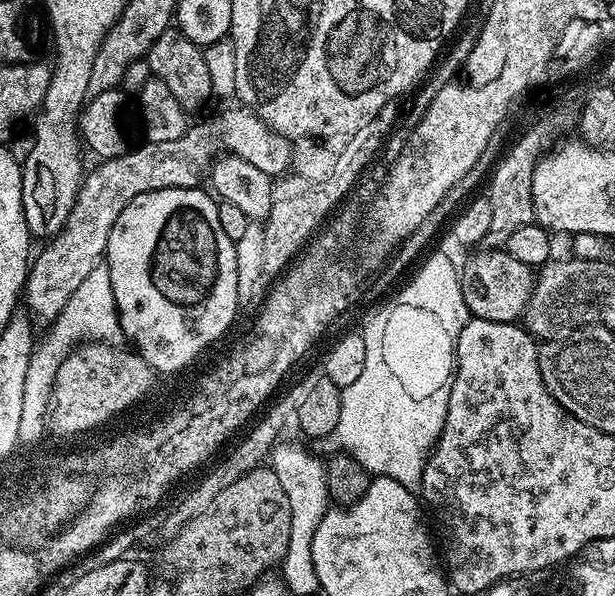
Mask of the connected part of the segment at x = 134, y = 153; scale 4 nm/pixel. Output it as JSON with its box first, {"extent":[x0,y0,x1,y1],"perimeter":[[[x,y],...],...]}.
{"extent":[24,108,292,324],"perimeter":[[[246,108],[238,110],[226,110],[219,118],[214,118],[211,122],[206,122],[203,126],[191,125],[180,140],[164,140],[163,142],[143,141],[142,146],[127,149],[126,153],[99,161],[98,167],[94,171],[87,173],[82,179],[82,186],[78,189],[76,204],[72,204],[72,212],[68,214],[68,220],[60,232],[49,239],[48,244],[42,251],[37,251],[36,257],[29,263],[24,287],[24,306],[31,310],[29,313],[35,319],[39,318],[44,324],[50,324],[65,306],[76,288],[80,287],[84,279],[88,277],[92,268],[96,268],[104,262],[106,249],[108,248],[108,236],[124,208],[136,200],[136,196],[147,194],[153,190],[167,190],[168,188],[184,188],[185,186],[194,188],[198,182],[207,177],[208,171],[215,161],[219,152],[235,154],[248,164],[253,164],[255,168],[260,168],[260,172],[271,176],[282,176],[291,169],[292,147],[290,141],[279,134],[264,120],[260,120],[257,114]]]}

